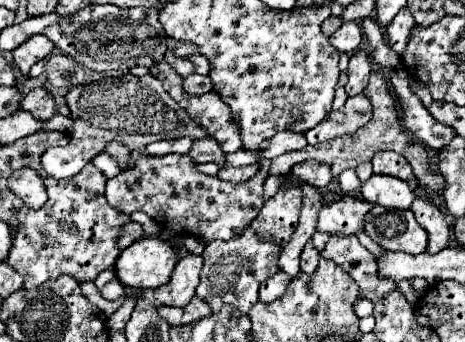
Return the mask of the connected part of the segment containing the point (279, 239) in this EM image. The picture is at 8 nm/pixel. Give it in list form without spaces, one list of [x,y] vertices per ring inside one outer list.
[[[286,174],[280,192],[264,202],[258,218],[252,222],[252,230],[260,240],[272,240],[278,248],[290,242],[302,210],[302,184],[294,174]]]

